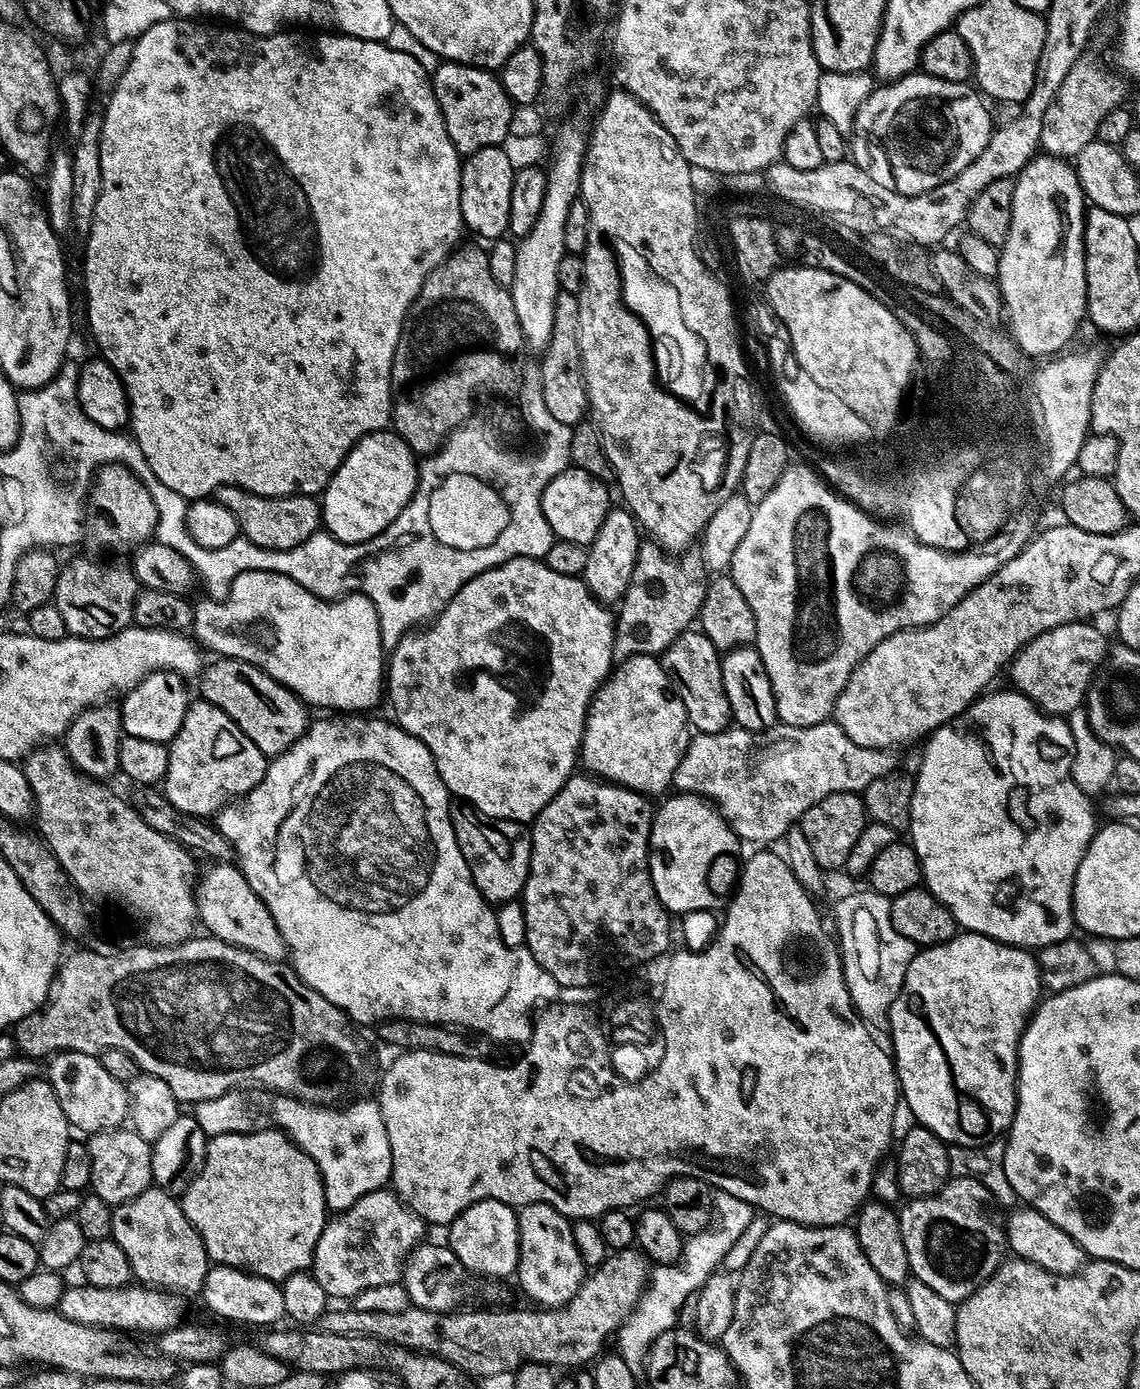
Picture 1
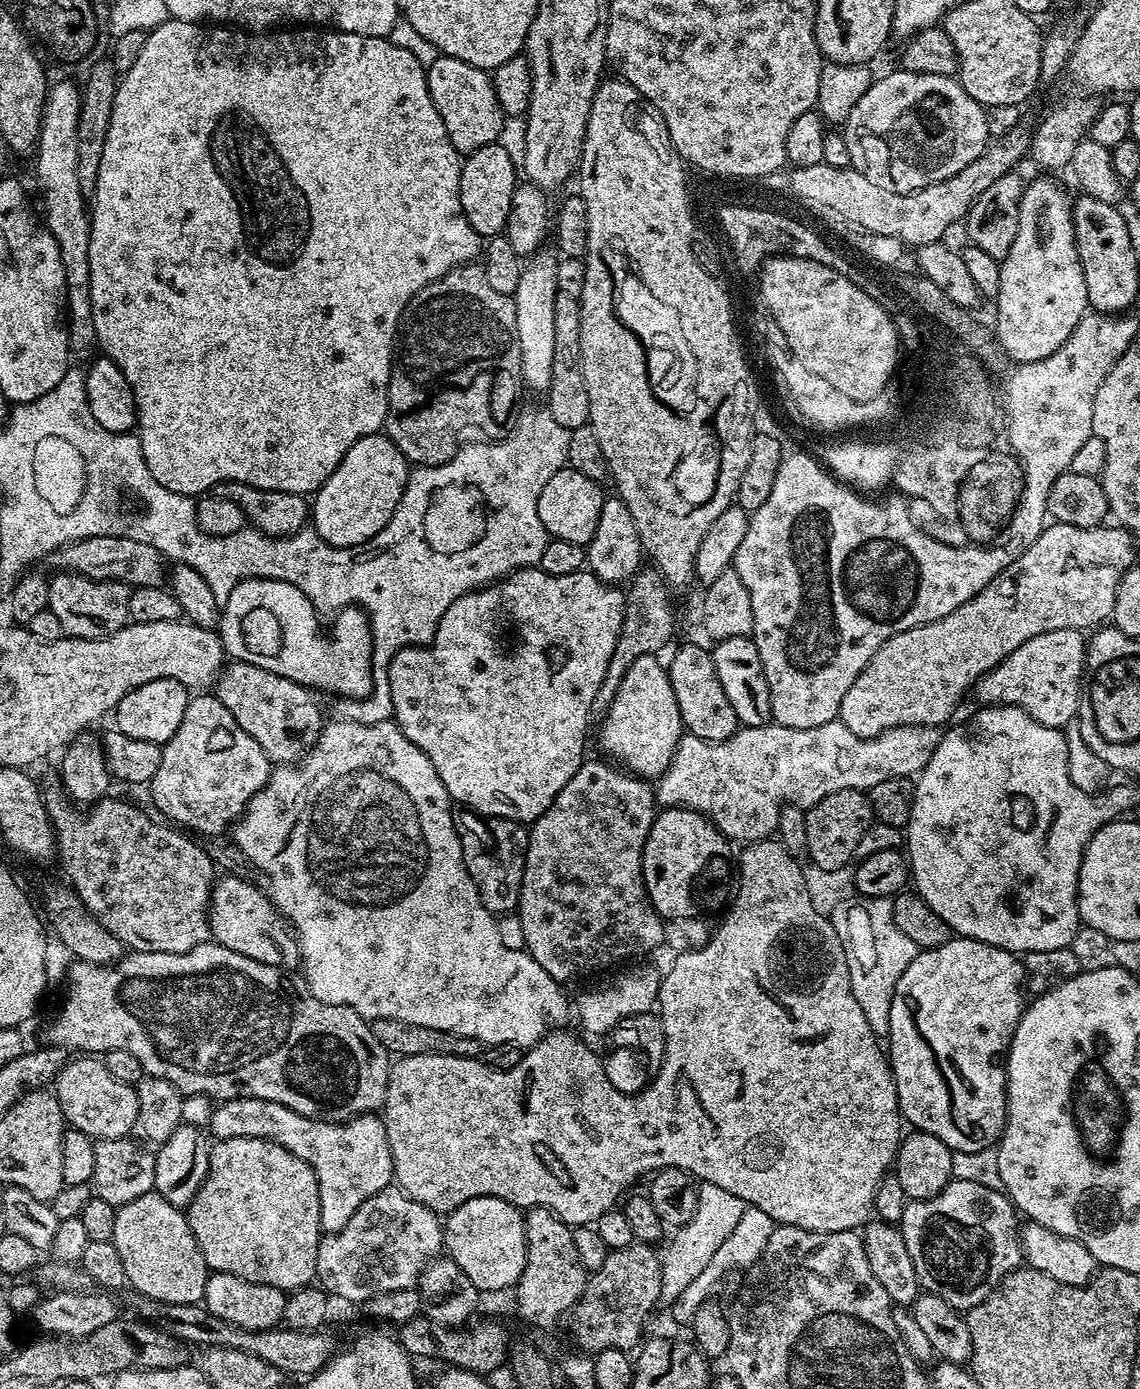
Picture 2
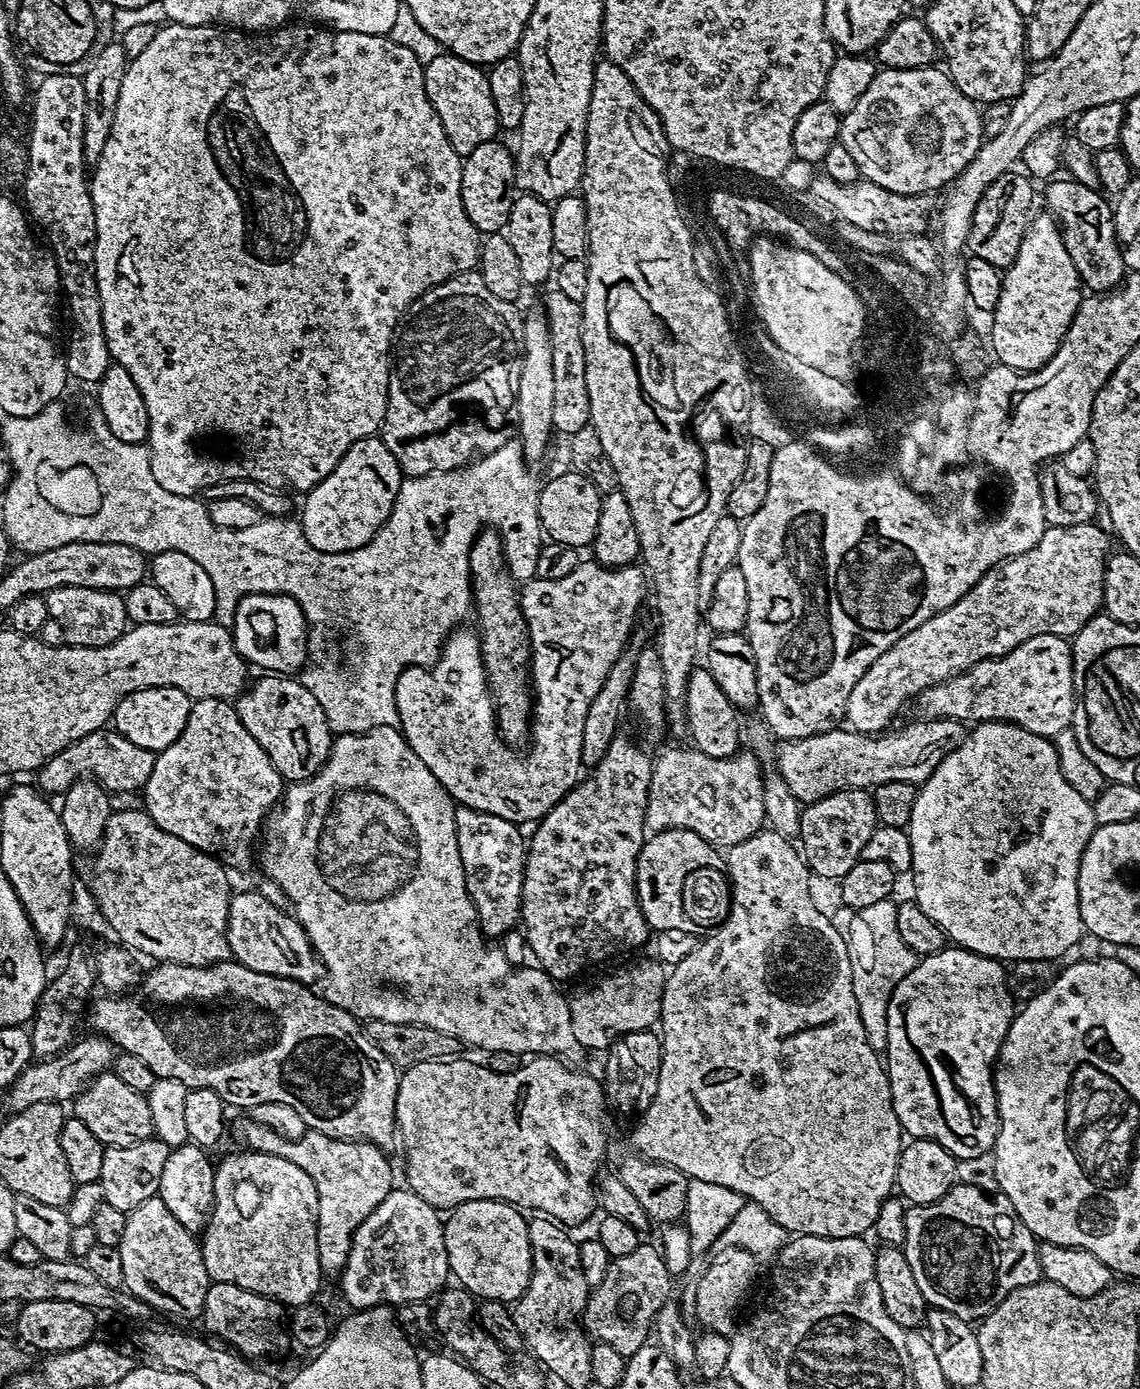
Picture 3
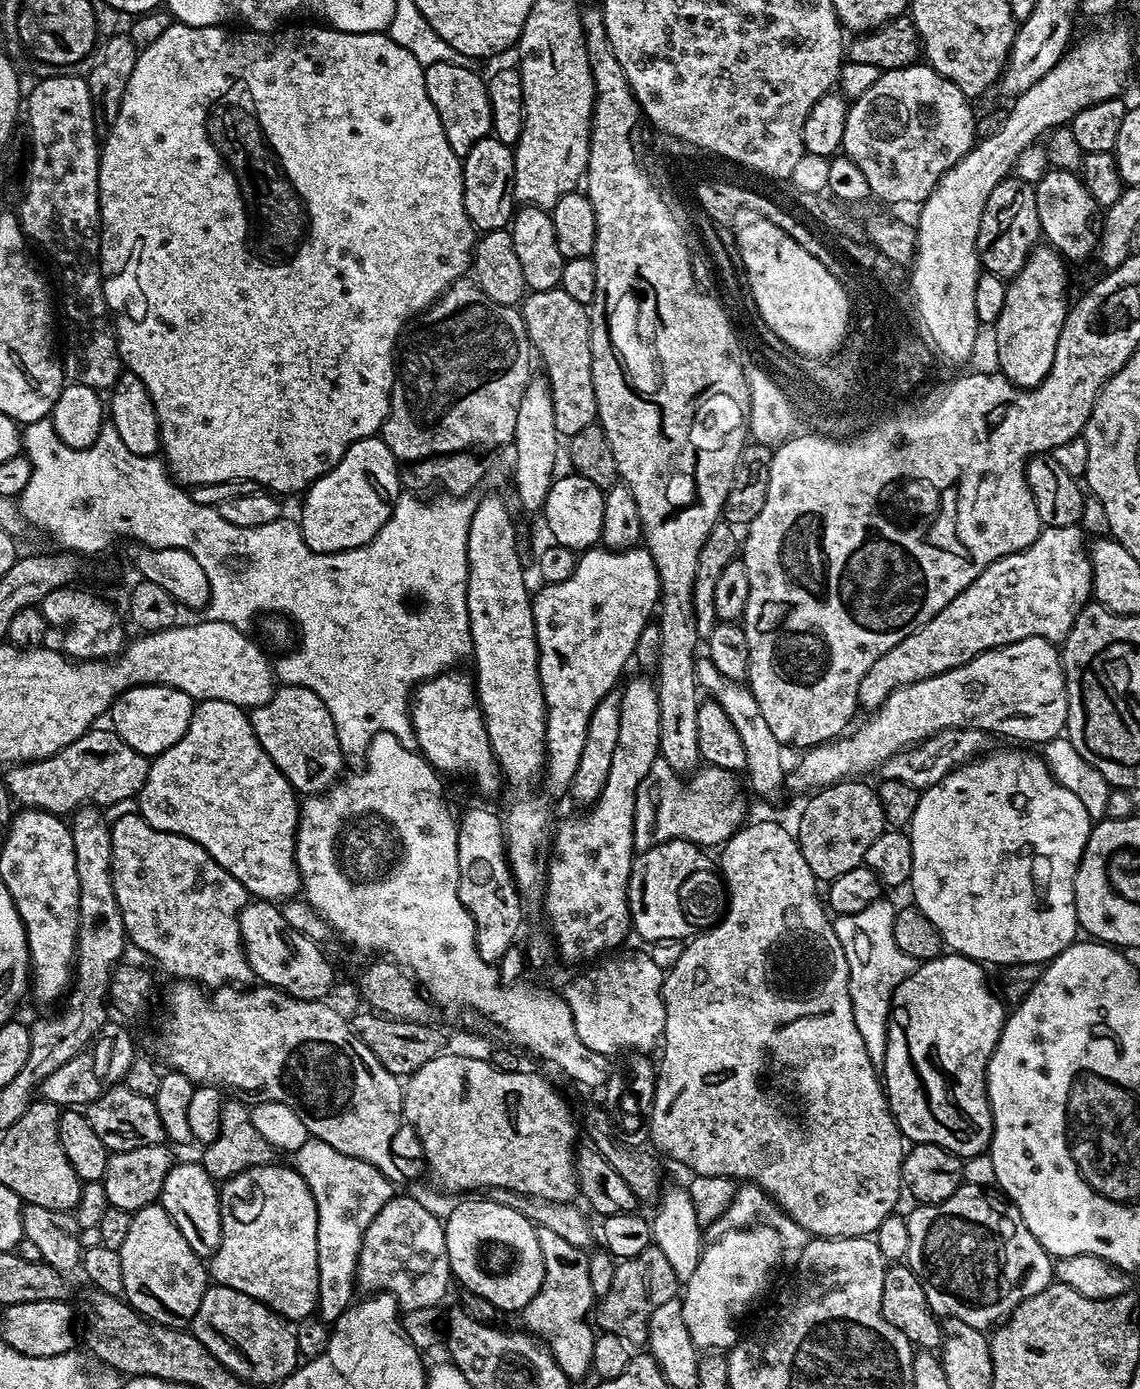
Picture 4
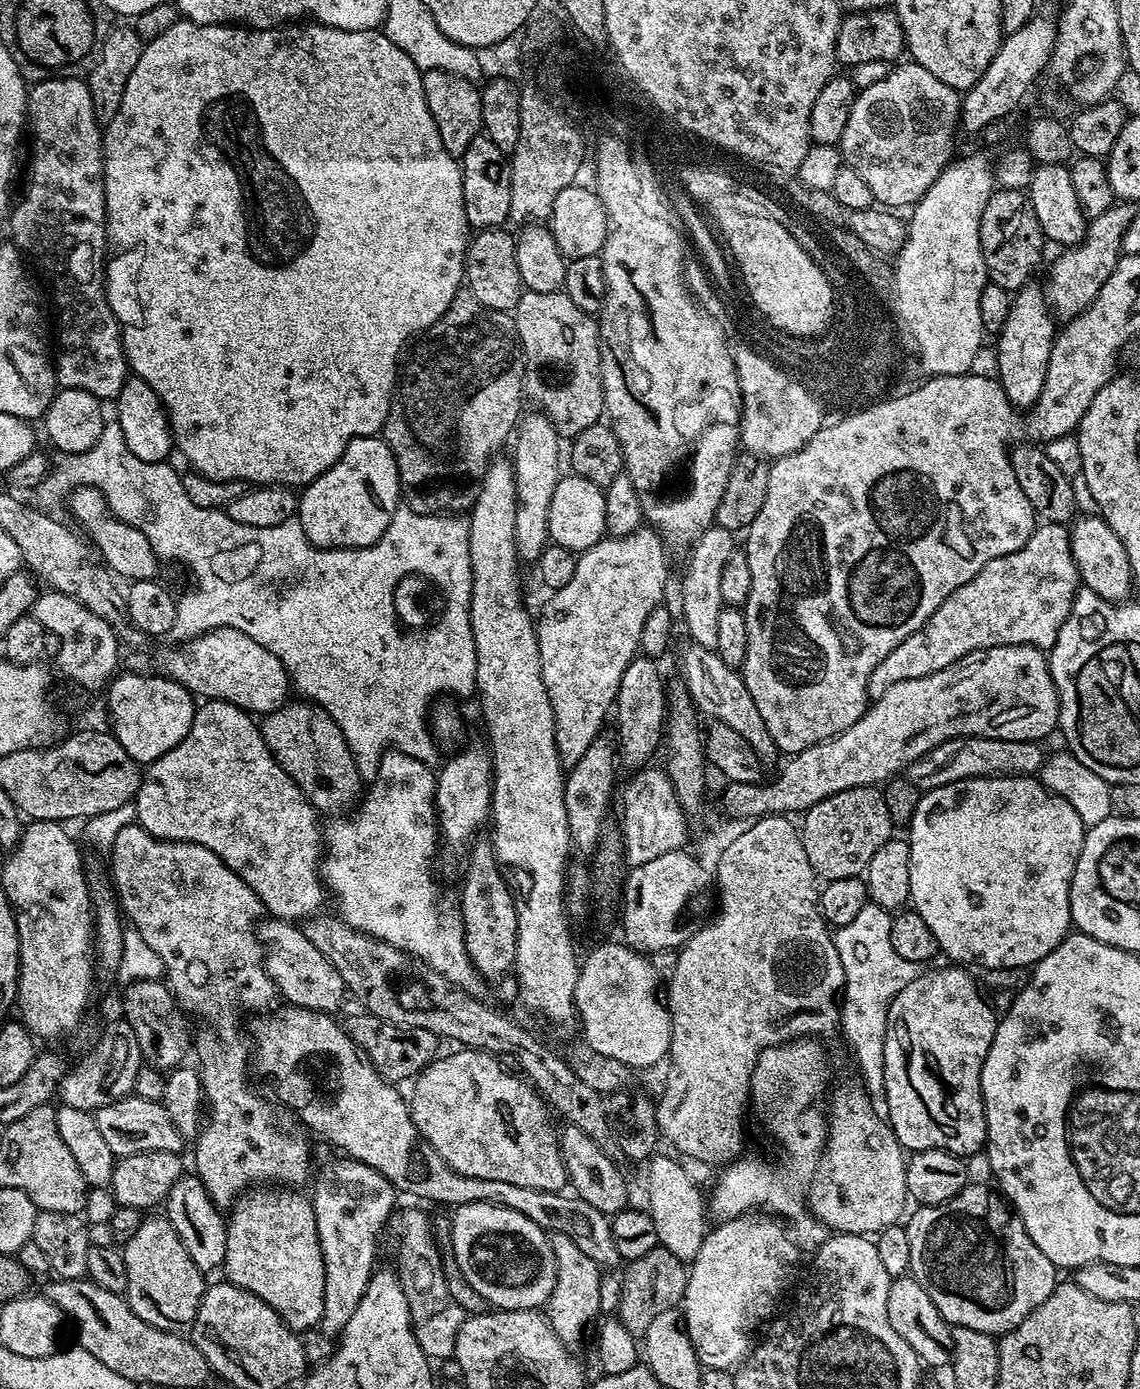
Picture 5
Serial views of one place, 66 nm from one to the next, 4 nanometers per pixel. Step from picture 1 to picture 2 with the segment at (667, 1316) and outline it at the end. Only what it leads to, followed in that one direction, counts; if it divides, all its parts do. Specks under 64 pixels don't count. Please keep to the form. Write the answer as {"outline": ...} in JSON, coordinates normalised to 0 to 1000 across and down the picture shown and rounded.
{"outline":[[[616,851],[612,860],[612,869],[609,873],[609,877],[602,883],[594,885],[587,891],[586,898],[582,899],[580,904],[581,929],[579,934],[582,938],[589,939],[595,937],[598,930],[602,929],[607,922],[613,919],[619,911],[631,900],[632,896],[637,894],[644,884],[650,878],[651,874],[656,870],[656,868],[651,862],[642,860],[633,854],[625,852]]]}

